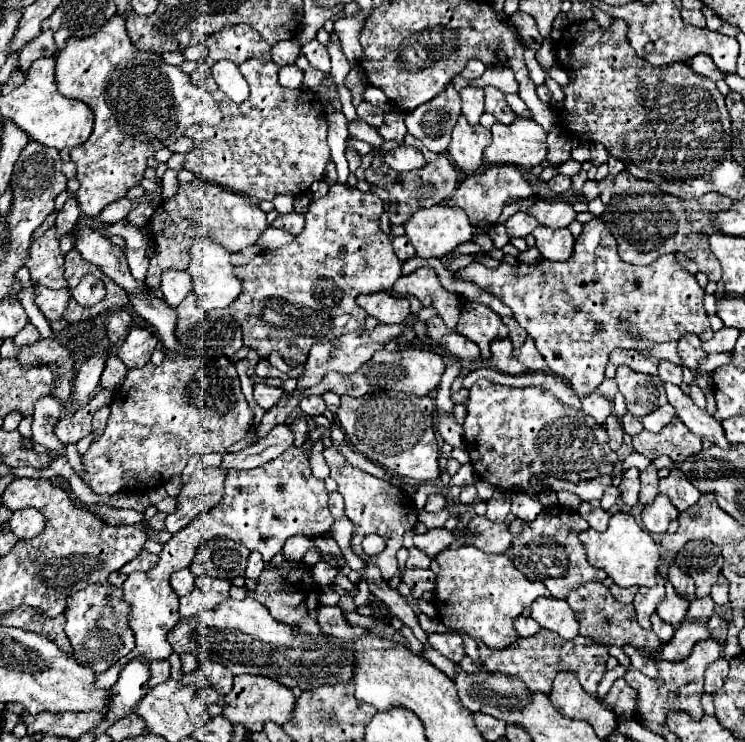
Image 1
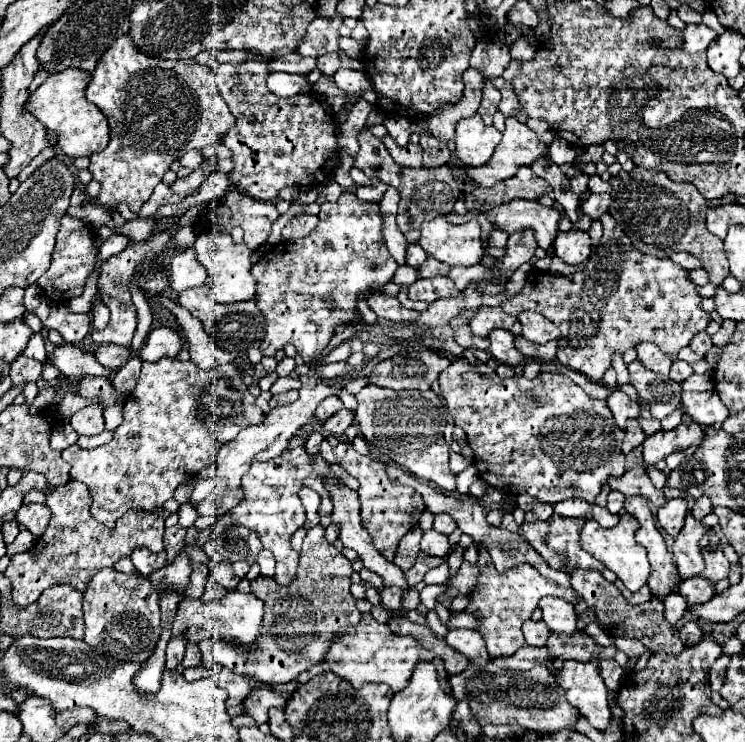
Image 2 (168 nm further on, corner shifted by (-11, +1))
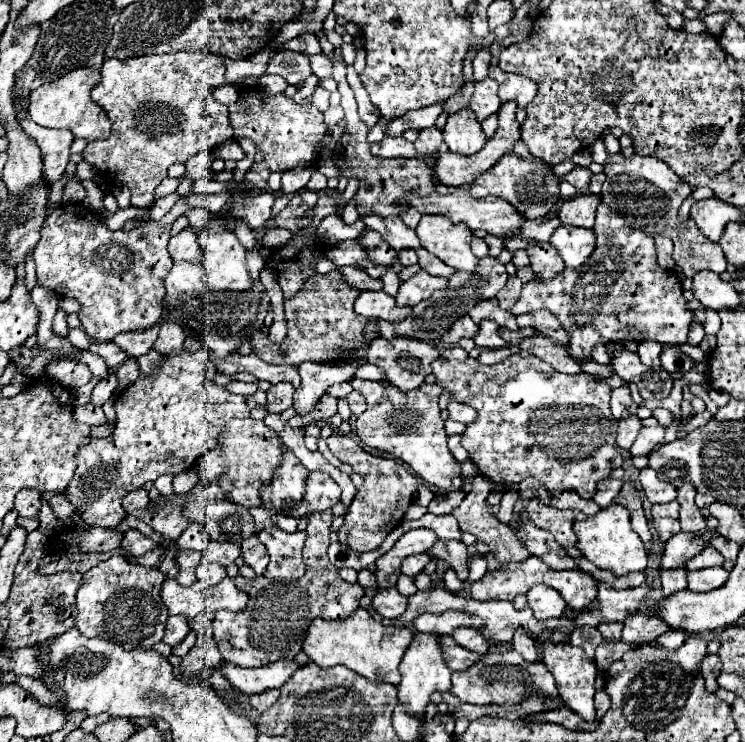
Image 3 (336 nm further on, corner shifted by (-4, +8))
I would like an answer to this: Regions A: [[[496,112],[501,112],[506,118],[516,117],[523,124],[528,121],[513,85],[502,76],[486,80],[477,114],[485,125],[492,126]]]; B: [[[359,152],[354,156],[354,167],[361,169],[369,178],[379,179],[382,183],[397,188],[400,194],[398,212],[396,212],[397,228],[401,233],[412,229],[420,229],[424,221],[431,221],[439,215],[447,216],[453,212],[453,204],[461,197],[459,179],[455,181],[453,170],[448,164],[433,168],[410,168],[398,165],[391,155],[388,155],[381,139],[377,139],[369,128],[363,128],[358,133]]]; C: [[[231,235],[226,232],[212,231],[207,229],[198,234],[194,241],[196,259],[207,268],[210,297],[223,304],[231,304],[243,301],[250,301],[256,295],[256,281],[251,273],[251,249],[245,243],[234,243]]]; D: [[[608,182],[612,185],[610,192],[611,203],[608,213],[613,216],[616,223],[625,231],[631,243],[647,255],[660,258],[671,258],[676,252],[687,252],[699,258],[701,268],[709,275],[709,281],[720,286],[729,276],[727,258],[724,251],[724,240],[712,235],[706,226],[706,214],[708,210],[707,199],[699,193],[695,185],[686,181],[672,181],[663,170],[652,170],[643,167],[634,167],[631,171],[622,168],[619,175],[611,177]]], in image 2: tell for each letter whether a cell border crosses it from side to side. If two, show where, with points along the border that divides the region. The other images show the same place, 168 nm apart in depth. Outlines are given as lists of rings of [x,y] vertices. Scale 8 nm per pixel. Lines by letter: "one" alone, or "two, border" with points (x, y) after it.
A: two, border (492, 80), (501, 96), (497, 105), (498, 111)
B: one
C: one
D: one

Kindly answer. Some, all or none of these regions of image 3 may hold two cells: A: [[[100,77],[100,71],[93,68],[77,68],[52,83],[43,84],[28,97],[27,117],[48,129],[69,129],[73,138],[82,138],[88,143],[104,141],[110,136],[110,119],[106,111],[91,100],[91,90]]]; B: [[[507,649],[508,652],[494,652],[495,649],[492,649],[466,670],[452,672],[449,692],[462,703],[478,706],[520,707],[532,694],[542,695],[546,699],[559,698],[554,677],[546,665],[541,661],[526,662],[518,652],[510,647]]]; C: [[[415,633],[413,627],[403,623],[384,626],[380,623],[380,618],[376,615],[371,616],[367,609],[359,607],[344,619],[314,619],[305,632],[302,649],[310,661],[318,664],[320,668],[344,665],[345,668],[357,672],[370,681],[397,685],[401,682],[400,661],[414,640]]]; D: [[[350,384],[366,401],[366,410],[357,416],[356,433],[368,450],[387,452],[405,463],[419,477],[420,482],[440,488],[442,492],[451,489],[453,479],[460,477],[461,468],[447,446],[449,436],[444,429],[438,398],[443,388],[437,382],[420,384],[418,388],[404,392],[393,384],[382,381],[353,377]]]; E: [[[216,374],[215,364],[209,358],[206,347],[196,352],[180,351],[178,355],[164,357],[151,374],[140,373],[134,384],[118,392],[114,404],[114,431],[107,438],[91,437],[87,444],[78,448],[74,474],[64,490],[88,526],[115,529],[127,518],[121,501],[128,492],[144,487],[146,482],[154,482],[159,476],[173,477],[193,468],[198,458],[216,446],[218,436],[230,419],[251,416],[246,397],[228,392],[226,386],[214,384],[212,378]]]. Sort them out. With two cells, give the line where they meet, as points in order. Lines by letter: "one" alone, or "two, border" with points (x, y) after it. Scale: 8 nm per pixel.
A: one
B: one
C: one
D: one
E: one

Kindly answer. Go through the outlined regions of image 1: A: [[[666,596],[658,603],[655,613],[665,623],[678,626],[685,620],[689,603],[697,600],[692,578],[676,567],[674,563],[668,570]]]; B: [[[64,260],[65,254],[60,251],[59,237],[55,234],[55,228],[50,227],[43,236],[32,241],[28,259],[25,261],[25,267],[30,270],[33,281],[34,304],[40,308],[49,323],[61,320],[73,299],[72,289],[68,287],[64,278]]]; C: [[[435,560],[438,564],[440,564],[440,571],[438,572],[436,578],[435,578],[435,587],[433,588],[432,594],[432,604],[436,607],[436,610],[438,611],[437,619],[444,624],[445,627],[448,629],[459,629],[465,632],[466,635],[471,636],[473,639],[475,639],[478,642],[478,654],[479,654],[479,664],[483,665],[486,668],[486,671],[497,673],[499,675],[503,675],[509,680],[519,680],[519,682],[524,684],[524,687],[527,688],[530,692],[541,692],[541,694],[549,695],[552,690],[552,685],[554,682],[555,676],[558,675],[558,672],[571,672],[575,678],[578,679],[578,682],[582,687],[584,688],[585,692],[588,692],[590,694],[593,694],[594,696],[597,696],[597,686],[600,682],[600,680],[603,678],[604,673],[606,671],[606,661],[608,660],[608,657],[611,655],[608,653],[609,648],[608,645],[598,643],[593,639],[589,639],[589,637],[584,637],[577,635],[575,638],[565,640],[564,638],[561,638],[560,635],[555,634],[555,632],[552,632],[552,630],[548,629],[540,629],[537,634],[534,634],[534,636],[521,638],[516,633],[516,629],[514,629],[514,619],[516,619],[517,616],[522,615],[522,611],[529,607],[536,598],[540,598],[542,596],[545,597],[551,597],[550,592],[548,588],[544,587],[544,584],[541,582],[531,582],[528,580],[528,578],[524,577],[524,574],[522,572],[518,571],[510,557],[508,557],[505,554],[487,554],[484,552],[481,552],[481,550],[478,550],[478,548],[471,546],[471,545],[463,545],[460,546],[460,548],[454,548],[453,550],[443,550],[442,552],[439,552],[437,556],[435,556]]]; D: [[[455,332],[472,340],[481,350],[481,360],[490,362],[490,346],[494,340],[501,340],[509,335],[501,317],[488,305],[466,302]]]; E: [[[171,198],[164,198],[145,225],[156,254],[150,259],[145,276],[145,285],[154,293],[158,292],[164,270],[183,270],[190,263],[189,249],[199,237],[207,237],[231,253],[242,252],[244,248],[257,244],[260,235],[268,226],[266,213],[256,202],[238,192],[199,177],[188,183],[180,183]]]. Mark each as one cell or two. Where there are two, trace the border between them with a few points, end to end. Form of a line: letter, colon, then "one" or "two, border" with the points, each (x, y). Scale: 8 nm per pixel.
A: two, border (669, 580), (673, 588), (689, 602)
B: two, border (33, 281), (52, 288), (67, 287)
C: two, border (518, 636), (512, 643), (500, 648), (492, 648), (480, 640), (477, 641)
D: one
E: one

